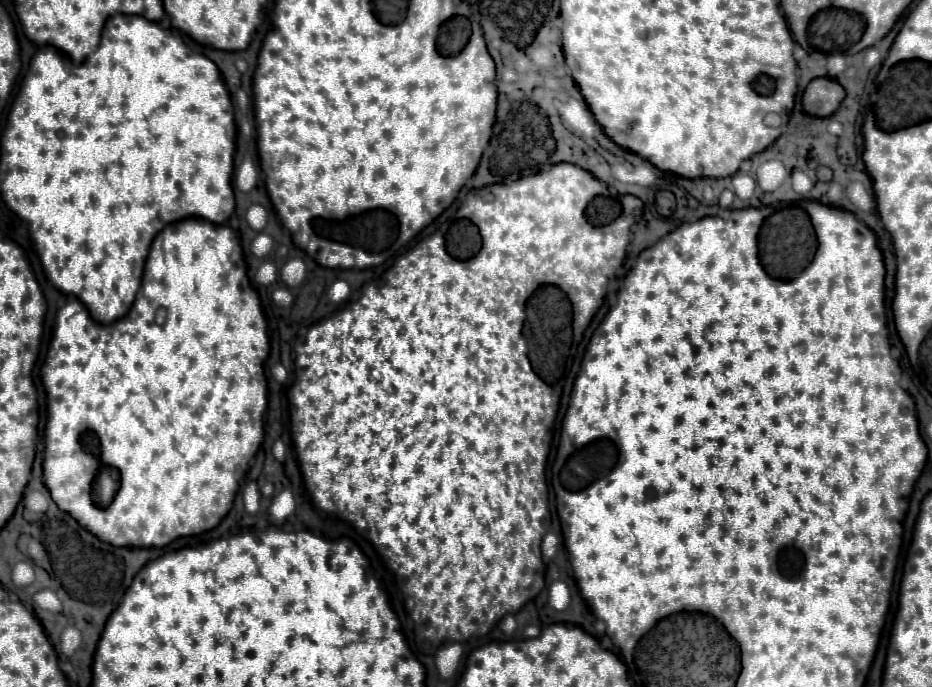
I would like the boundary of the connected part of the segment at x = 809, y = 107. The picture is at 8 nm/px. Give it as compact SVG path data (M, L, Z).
M820 77L810 81L802 95L802 107L812 117L830 117L840 101L844 99L844 89L828 77Z

